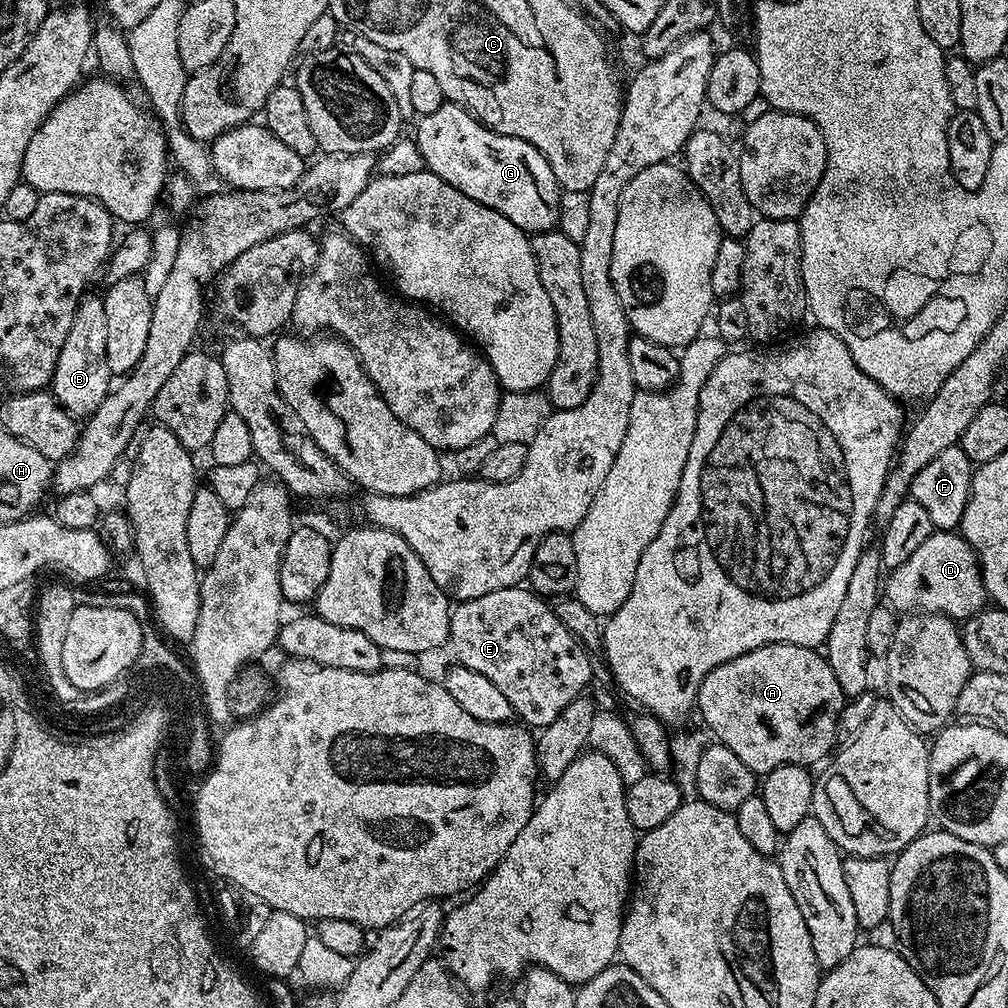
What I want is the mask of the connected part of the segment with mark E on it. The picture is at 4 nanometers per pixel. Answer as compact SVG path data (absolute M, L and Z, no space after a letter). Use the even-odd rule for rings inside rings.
M531 587L503 588L494 590L494 594L482 594L482 598L462 600L451 609L451 613L448 638L450 648L456 651L455 659L477 674L483 674L489 682L494 682L494 686L498 686L500 693L506 697L506 702L510 702L513 713L521 716L519 719L525 725L536 730L545 728L577 696L585 695L584 687L592 680L589 649L577 642L562 622L558 622L553 605L545 597L536 595Z

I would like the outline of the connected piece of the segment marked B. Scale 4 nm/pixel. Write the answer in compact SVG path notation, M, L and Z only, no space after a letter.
M85 294L76 308L74 322L70 322L70 334L66 334L66 342L62 342L62 354L58 354L58 366L54 366L50 392L69 415L87 418L102 406L113 384L114 374L106 362L104 297Z

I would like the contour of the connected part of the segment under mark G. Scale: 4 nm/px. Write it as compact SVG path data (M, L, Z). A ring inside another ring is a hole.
M446 102L434 110L434 114L426 114L415 121L414 139L418 150L422 150L424 167L427 171L438 174L442 182L450 182L454 190L462 190L466 198L474 198L474 202L482 202L482 206L490 206L490 210L498 210L514 226L523 232L551 232L560 223L560 198L562 189L554 178L554 170L550 170L550 162L530 142L517 136L498 134L481 124L467 108L460 104Z

